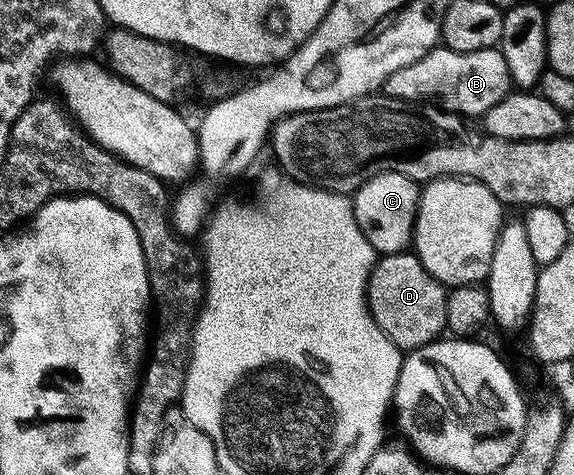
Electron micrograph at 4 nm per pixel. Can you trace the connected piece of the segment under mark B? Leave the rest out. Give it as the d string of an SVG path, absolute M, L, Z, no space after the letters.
M436 47L428 52L432 53L426 54L421 61L413 60L402 71L390 75L383 92L403 101L439 103L449 113L459 113L469 119L483 118L513 92L510 67L499 48L477 53L455 53L447 47Z

